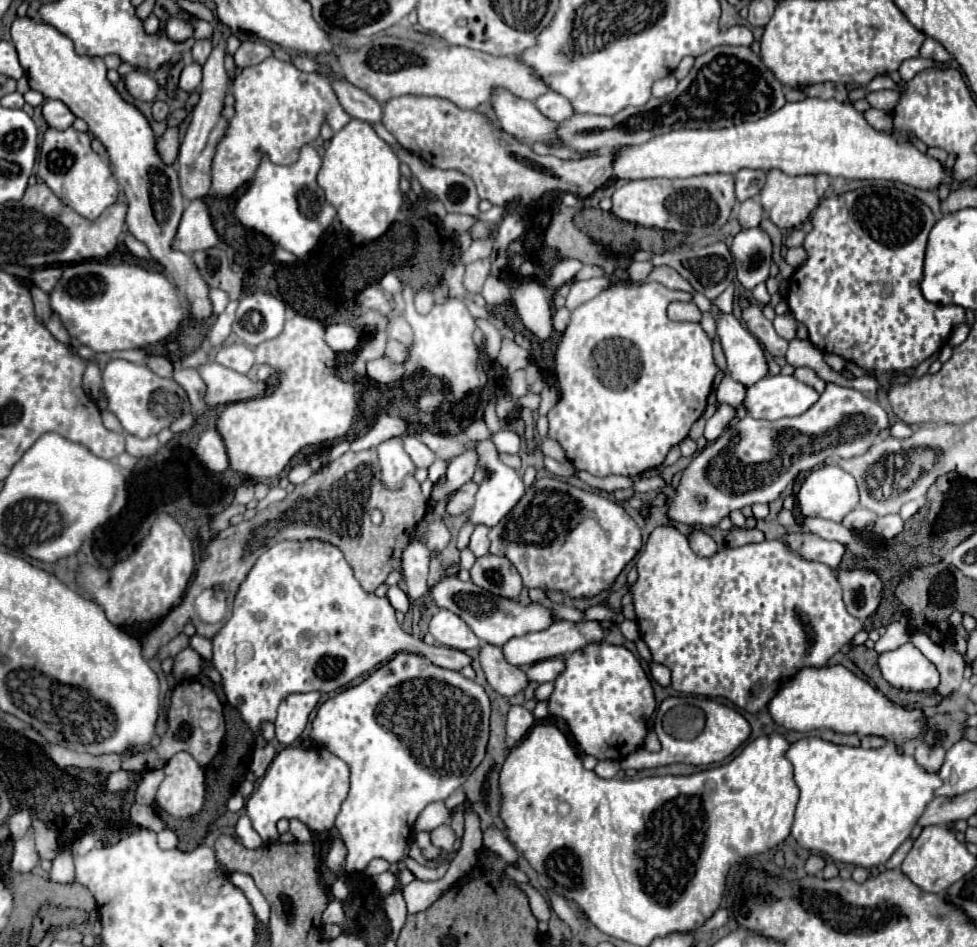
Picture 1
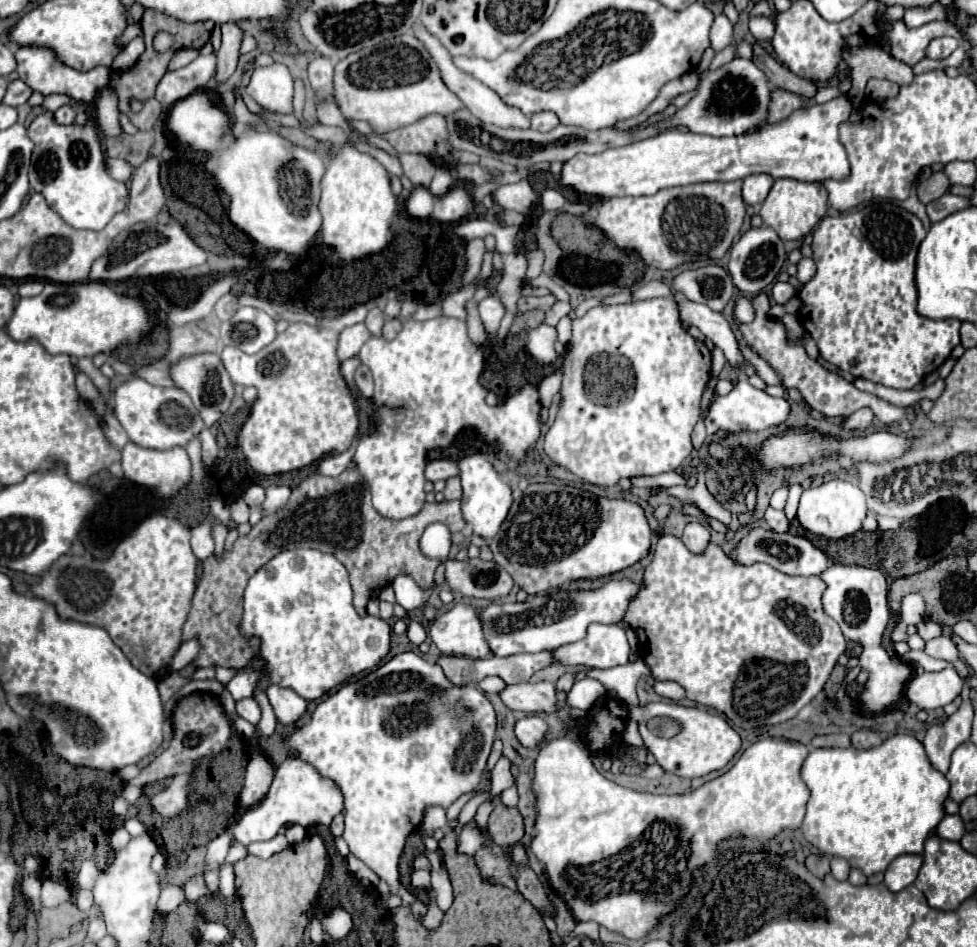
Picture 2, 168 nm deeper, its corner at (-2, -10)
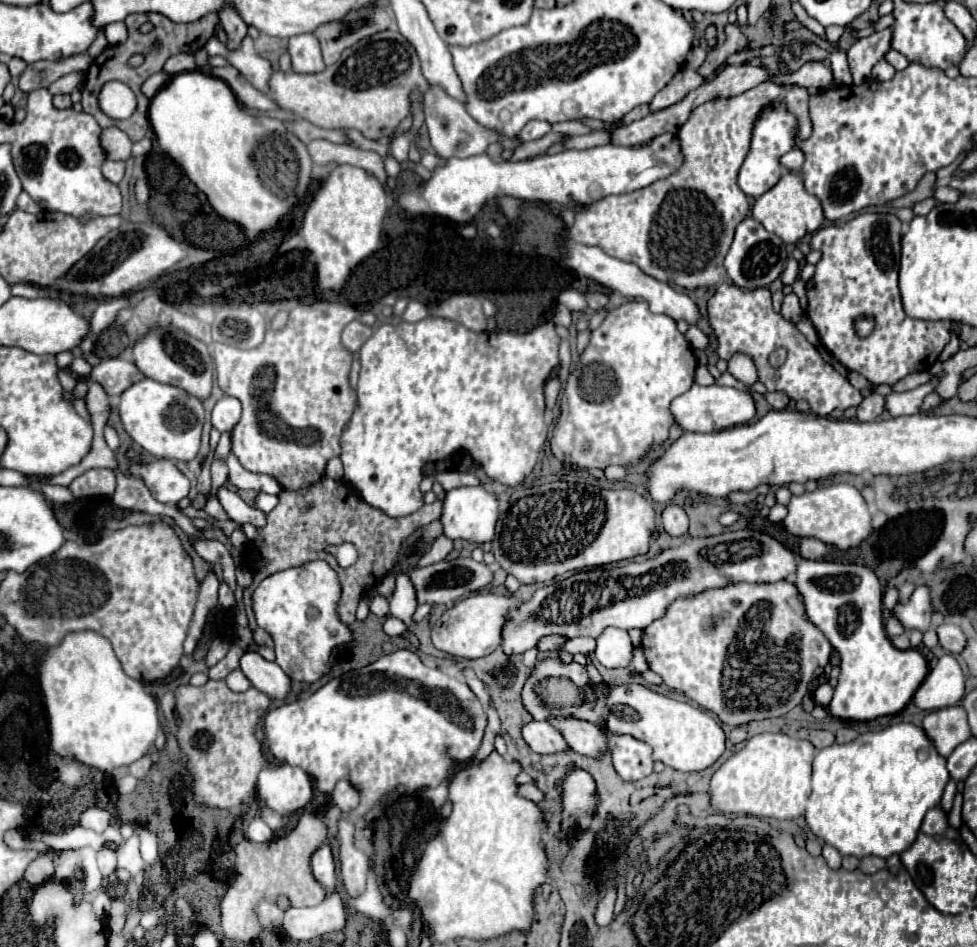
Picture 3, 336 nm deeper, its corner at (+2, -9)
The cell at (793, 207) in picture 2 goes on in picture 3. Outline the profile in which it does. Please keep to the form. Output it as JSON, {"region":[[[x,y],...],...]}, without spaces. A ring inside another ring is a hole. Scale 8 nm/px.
{"region":[[[783,173],[773,189],[763,193],[751,211],[753,219],[759,221],[767,231],[781,237],[785,243],[797,243],[803,235],[817,231],[823,225],[823,207],[815,195],[809,195],[797,173]]]}

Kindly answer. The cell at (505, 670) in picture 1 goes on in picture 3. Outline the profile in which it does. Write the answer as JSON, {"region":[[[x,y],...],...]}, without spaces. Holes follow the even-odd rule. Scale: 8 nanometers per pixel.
{"region":[[[549,715],[549,723],[557,731],[561,731],[567,745],[581,755],[597,757],[607,747],[607,737],[601,733],[601,729],[597,725],[593,725],[589,721],[581,721],[571,715],[567,715],[567,717]]]}

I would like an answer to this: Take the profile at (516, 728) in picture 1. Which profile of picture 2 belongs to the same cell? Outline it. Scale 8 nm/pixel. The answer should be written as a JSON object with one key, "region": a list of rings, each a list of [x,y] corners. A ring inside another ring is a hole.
{"region":[[[527,716],[515,724],[515,736],[525,748],[537,748],[547,732],[549,726],[541,716]]]}

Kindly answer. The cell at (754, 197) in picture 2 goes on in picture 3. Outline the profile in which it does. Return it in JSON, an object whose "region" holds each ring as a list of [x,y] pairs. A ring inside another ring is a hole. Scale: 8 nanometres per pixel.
{"region":[[[781,105],[777,107],[767,107],[763,109],[761,117],[755,123],[753,129],[753,139],[751,139],[751,151],[739,171],[739,187],[747,197],[761,197],[765,191],[769,191],[781,177],[783,169],[779,165],[779,157],[785,155],[793,143],[795,143],[795,135],[797,135],[797,119],[787,113]]]}

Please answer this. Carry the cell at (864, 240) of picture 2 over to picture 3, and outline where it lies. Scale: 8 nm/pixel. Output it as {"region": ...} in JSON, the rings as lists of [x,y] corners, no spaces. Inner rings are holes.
{"region":[[[861,213],[845,225],[821,227],[811,237],[811,249],[821,251],[821,261],[815,265],[815,275],[807,281],[807,319],[817,329],[823,347],[849,371],[861,373],[869,383],[895,385],[903,377],[915,371],[929,371],[943,347],[951,339],[951,321],[919,321],[911,319],[903,311],[901,291],[897,287],[897,267],[901,261],[901,219],[891,213]],[[861,317],[871,317],[875,327],[871,335],[861,337],[855,331],[855,323]]]}

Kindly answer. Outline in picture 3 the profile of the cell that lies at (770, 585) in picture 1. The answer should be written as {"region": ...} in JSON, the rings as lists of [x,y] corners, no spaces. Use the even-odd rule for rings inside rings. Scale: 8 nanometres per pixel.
{"region":[[[777,581],[777,583],[729,583],[729,587],[715,587],[709,591],[701,591],[701,595],[691,595],[689,599],[675,599],[669,607],[667,613],[661,619],[655,619],[649,627],[643,629],[643,641],[641,647],[645,651],[645,659],[649,663],[649,669],[655,671],[657,675],[663,677],[663,683],[675,691],[685,693],[689,699],[699,703],[703,709],[713,711],[723,723],[731,727],[739,727],[751,721],[761,721],[761,719],[771,719],[771,717],[783,717],[787,715],[793,707],[797,707],[803,697],[807,695],[807,687],[813,679],[813,673],[817,667],[825,667],[831,657],[831,643],[821,635],[819,627],[813,627],[809,623],[809,617],[805,615],[805,603],[801,599],[801,593],[797,587],[793,587],[791,581]]]}

